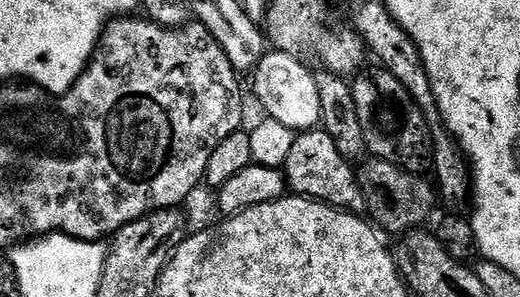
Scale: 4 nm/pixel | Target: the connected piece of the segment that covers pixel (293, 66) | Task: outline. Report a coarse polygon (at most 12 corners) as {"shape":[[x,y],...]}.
{"shape":[[267,51],[254,92],[267,117],[293,132],[321,121],[315,77]]}

